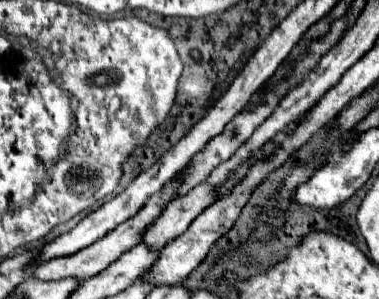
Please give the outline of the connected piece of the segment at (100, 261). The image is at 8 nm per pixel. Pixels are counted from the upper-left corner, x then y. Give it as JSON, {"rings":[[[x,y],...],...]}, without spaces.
{"rings":[[[165,188],[155,194],[153,198],[149,198],[149,202],[143,206],[143,210],[139,210],[139,214],[135,214],[133,218],[125,220],[123,224],[119,224],[115,230],[107,232],[105,238],[93,242],[93,246],[87,246],[71,256],[63,256],[57,260],[49,260],[49,262],[41,262],[37,268],[33,268],[33,276],[39,280],[63,280],[63,278],[79,278],[85,280],[93,274],[99,274],[101,270],[105,270],[111,262],[115,262],[123,252],[129,250],[129,246],[137,246],[137,234],[141,234],[141,230],[145,230],[145,226],[149,222],[153,222],[153,218],[157,218],[157,214],[161,214],[161,210],[165,208],[165,202],[169,202],[169,194],[165,194]]]}

